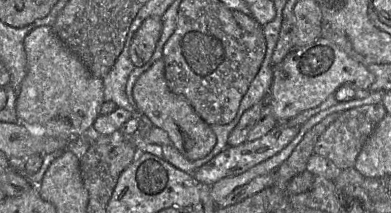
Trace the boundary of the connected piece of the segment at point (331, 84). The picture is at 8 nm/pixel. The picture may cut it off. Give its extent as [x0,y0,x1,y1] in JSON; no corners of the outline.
[270,37,375,122]

